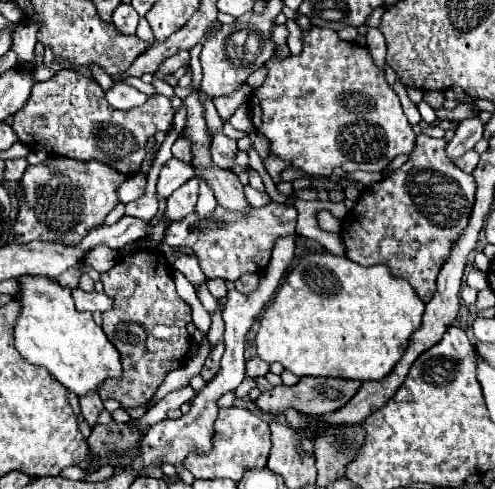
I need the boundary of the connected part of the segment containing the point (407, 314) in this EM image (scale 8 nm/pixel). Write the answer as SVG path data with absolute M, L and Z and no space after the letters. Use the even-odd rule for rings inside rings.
M310 253L298 259L286 275L276 297L266 307L256 335L258 357L266 363L282 363L298 377L340 377L358 381L382 381L402 359L412 333L422 325L426 303L414 293L406 279L394 279L382 265L362 267L346 257Z

